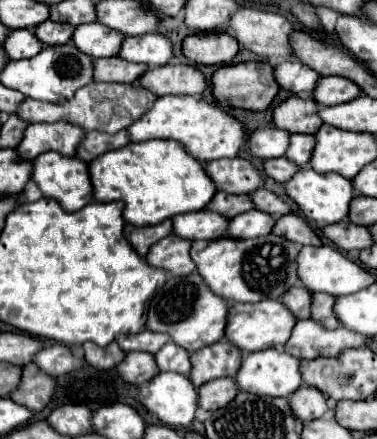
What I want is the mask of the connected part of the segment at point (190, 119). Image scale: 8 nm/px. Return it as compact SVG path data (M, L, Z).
M164 95L156 99L152 111L148 111L140 121L134 121L128 129L132 141L150 141L150 139L174 139L188 147L200 161L214 161L222 157L238 157L238 151L248 139L248 127L238 117L230 115L218 103L200 99L198 95Z

